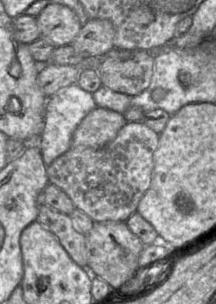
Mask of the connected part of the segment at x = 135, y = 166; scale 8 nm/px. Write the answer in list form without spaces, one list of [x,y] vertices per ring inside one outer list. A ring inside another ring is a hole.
[[[127,122],[116,138],[99,149],[70,148],[47,167],[49,183],[63,190],[75,207],[87,214],[95,223],[124,221],[137,211],[138,204],[149,189],[154,167],[154,152],[159,144],[159,134],[142,122]]]

